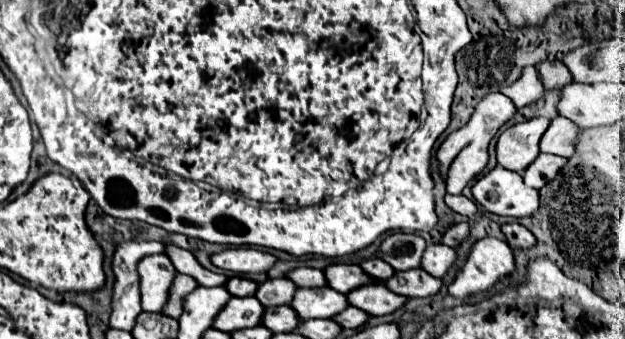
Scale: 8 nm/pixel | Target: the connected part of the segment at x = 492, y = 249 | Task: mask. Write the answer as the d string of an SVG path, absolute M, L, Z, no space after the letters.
M487 236L475 242L465 266L457 272L455 282L449 284L449 294L463 300L467 296L487 292L505 276L511 276L513 270L515 258L509 244Z

